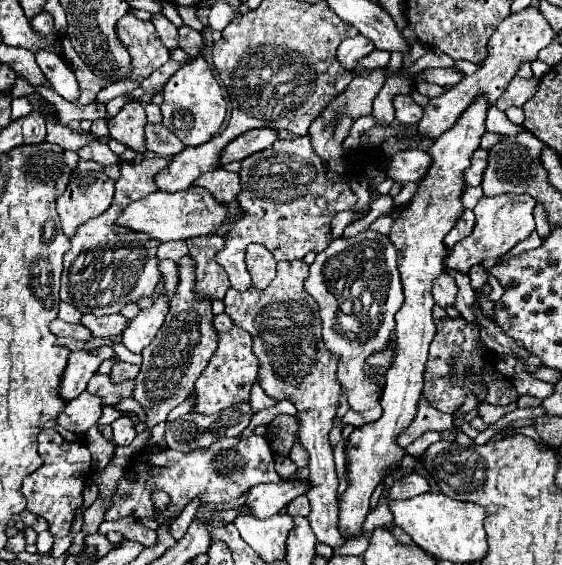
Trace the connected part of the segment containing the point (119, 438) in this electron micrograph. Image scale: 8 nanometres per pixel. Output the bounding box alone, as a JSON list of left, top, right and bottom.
[112,417,136,447]

